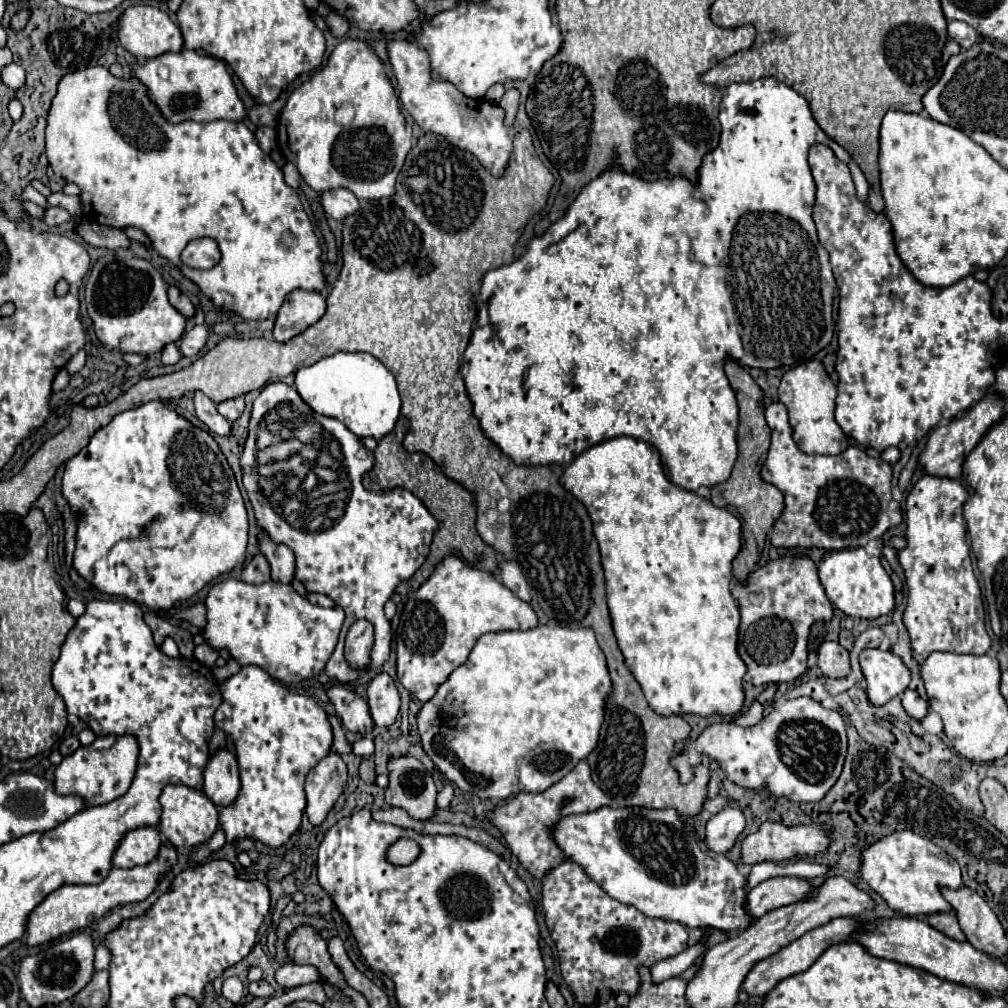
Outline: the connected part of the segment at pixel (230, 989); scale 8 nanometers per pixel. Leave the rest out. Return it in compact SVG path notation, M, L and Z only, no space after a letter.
M228 977L228 979L224 979L224 983L222 983L222 995L224 995L228 1001L238 1003L238 1001L242 999L242 995L244 995L244 985L242 985L242 981L240 981L238 977Z

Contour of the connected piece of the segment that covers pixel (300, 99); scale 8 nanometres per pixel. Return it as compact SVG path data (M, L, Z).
M344 39L332 51L328 65L312 75L302 87L298 87L286 101L278 119L278 147L286 161L298 167L302 179L314 191L326 189L350 189L358 199L380 199L394 195L396 177L410 151L412 127L408 127L398 97L390 79L386 77L380 59L366 47L364 41Z

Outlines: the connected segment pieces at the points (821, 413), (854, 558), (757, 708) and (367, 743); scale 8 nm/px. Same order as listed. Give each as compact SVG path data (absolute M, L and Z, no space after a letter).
M808 361L784 373L780 389L778 389L778 397L780 397L780 403L784 403L784 407L788 409L792 437L800 451L838 455L848 447L848 437L842 433L838 423L834 421L836 385L828 377L820 361Z
M864 547L828 551L818 565L820 583L834 607L856 619L878 619L894 609L894 585L886 575L878 557L866 553Z
M754 701L754 703L744 711L744 713L740 713L740 715L736 715L736 717L734 717L734 723L742 725L742 727L756 725L756 723L762 719L762 713L764 713L762 705L760 705L758 701Z
M360 737L360 739L356 739L354 743L352 743L352 747L354 747L354 753L356 755L362 755L362 757L370 757L372 753L374 753L374 739L372 737Z

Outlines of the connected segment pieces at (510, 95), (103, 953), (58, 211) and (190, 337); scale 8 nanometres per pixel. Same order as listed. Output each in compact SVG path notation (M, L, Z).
M512 89L512 91L506 91L504 97L502 97L502 101L498 103L505 111L504 123L508 126L514 123L516 111L518 111L518 97L520 97L518 91Z
M100 943L100 945L96 947L94 969L96 969L96 971L98 971L98 969L108 969L108 967L110 967L110 961L112 961L112 951L110 951L104 943Z
M50 207L50 209L46 209L46 217L44 217L44 221L46 221L50 227L62 225L62 223L66 223L66 221L70 221L70 219L72 219L72 215L70 215L66 209L62 209L62 207Z
M196 325L192 327L184 337L182 337L182 345L180 345L180 351L184 357L196 357L198 351L206 345L210 333L206 329L206 325Z

